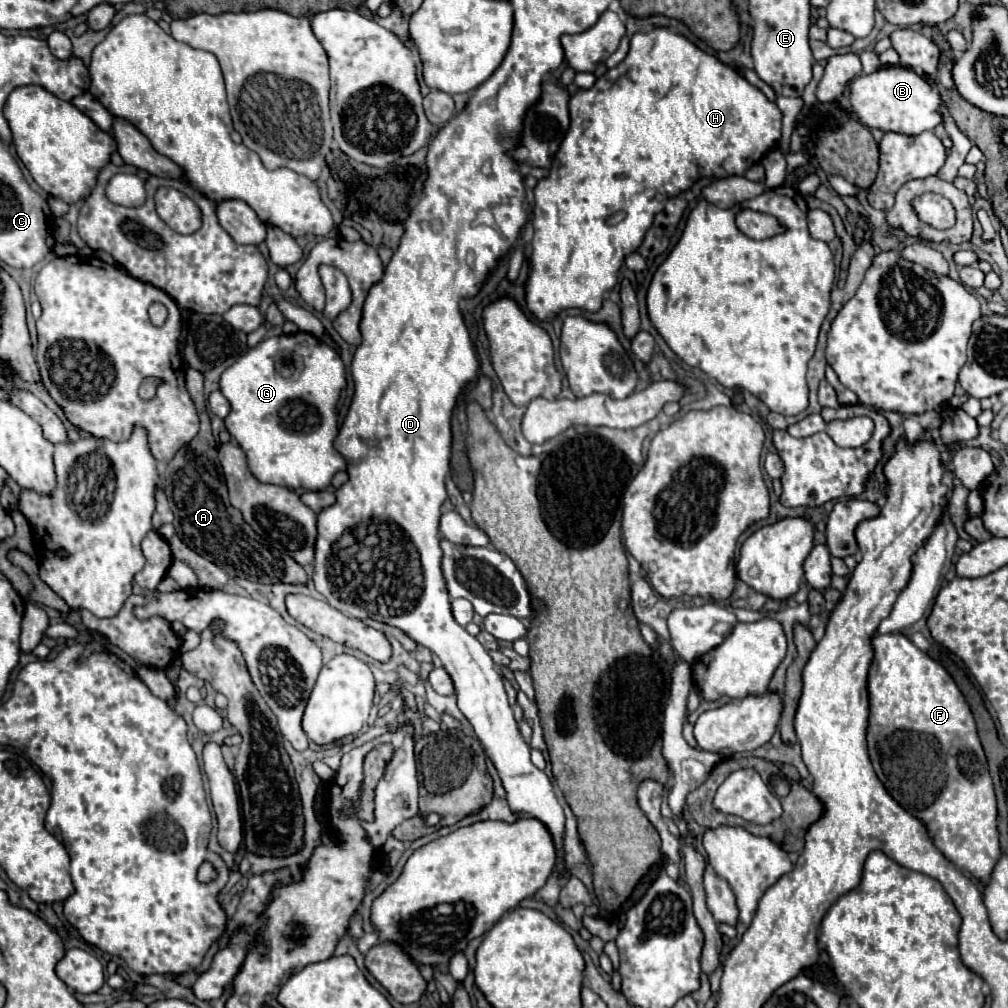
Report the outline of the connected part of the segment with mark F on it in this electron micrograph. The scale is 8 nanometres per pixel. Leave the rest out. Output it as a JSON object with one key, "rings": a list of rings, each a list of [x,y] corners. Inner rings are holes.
{"rings":[[[874,635],[872,649],[874,659],[868,673],[870,717],[866,731],[870,763],[894,801],[924,823],[932,843],[958,869],[968,871],[982,885],[986,885],[994,863],[998,863],[1002,857],[1002,851],[996,829],[998,809],[994,787],[970,707],[948,671],[924,651],[914,647],[906,635]]]}

